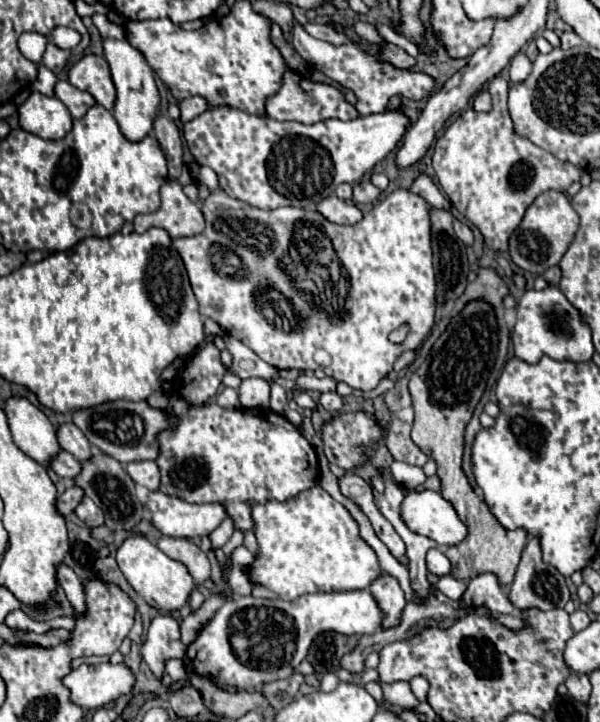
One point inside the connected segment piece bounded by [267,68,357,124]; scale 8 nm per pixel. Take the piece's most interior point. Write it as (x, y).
(299, 99)

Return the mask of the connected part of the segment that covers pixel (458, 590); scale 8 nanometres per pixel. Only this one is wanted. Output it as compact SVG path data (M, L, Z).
M441 576L439 582L433 582L431 584L433 590L439 590L443 592L447 598L451 600L461 600L461 594L463 594L463 588L465 588L465 582L457 582L453 576Z

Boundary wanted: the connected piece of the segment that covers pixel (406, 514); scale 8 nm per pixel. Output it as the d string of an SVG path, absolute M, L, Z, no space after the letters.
M407 492L401 502L401 518L409 530L435 540L439 546L459 544L467 536L467 526L439 492Z

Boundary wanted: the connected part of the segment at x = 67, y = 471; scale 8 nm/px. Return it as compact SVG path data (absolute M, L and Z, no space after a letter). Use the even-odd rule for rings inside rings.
M61 450L59 456L55 456L55 460L51 464L51 470L55 470L55 474L61 476L61 478L73 480L81 472L81 462L73 454Z

